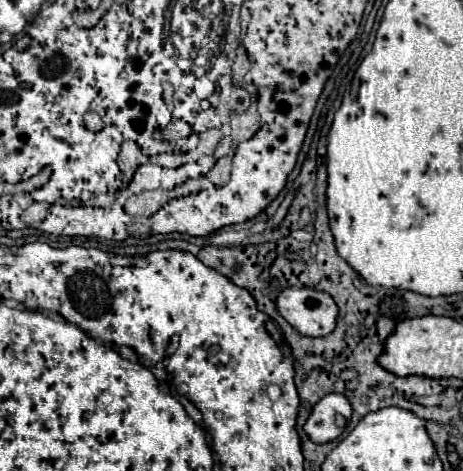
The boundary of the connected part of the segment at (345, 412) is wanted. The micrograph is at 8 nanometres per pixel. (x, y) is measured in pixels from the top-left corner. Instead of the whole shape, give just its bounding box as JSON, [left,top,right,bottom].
[303,393,351,443]

